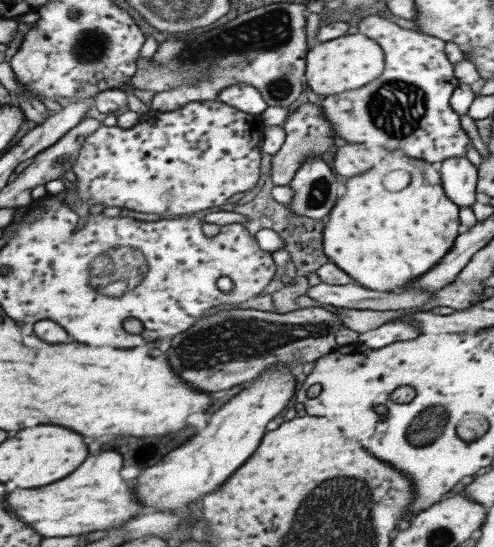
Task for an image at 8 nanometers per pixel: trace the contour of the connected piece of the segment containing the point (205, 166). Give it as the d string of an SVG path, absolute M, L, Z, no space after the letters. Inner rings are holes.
M208 100L188 102L181 106L181 108L169 112L154 111L143 116L135 126L128 129L119 128L117 125L107 127L100 124L95 132L85 137L77 158L73 161L70 171L75 175L75 184L69 186L69 188L65 188L63 192L59 192L59 194L55 194L54 196L57 197L59 201L63 200L63 202L65 202L65 207L69 207L71 211L73 211L73 205L77 197L85 202L88 207L99 204L100 202L103 204L103 207L117 207L118 209L123 207L127 210L145 214L175 215L176 217L181 217L183 215L189 216L201 210L220 207L225 205L229 198L233 196L239 197L249 192L255 187L255 184L257 184L259 180L259 154L261 150L259 147L257 148L257 146L259 146L257 142L260 142L260 139L251 138L251 130L253 130L253 126L255 126L255 122L257 122L255 118L257 118L257 116L245 114L245 112L241 112L236 108L231 108L222 102Z

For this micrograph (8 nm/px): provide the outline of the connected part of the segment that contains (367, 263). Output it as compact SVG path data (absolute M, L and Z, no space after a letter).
M395 153L395 164L409 172L409 184L403 190L389 192L383 188L383 174L387 170L371 168L358 175L346 178L345 192L341 195L325 217L322 232L323 254L330 263L340 268L360 287L377 292L387 292L406 287L412 280L434 267L453 246L457 234L458 207L448 200L443 193L440 182L440 163L430 163L405 154Z

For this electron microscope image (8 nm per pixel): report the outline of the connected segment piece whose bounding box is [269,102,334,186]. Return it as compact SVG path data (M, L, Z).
M309 102L300 105L289 117L286 117L282 129L284 130L284 141L279 150L271 155L269 175L274 186L288 186L304 159L323 154L333 144L331 138L333 138L334 132L322 113L322 107L317 107Z

